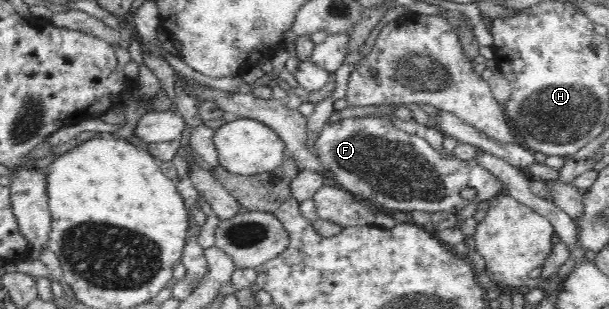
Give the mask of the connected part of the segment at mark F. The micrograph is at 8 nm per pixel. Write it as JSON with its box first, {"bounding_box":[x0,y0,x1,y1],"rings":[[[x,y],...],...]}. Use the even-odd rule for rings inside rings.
{"bounding_box":[313,115,505,215],"rings":[[[353,115],[351,119],[327,123],[315,141],[313,152],[321,160],[323,168],[331,172],[334,184],[349,190],[360,200],[369,202],[375,208],[387,208],[408,214],[412,211],[423,211],[429,214],[441,211],[457,215],[458,211],[469,203],[479,204],[482,201],[489,201],[505,191],[503,182],[495,177],[493,172],[481,166],[475,158],[458,159],[452,153],[448,157],[443,157],[425,139],[397,129],[392,119],[385,119],[385,117],[356,117]],[[464,187],[476,189],[476,198],[473,201],[470,202],[461,197],[461,190]]]}

